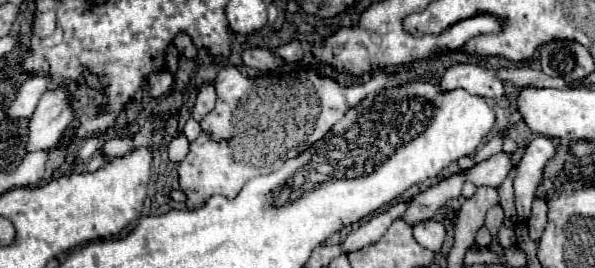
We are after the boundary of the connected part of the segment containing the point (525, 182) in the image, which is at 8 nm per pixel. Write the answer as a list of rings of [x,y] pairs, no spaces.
[[[537,136],[527,144],[515,176],[515,206],[517,206],[519,222],[527,222],[527,218],[531,216],[535,190],[541,184],[543,168],[553,154],[555,154],[555,146],[549,138]]]

